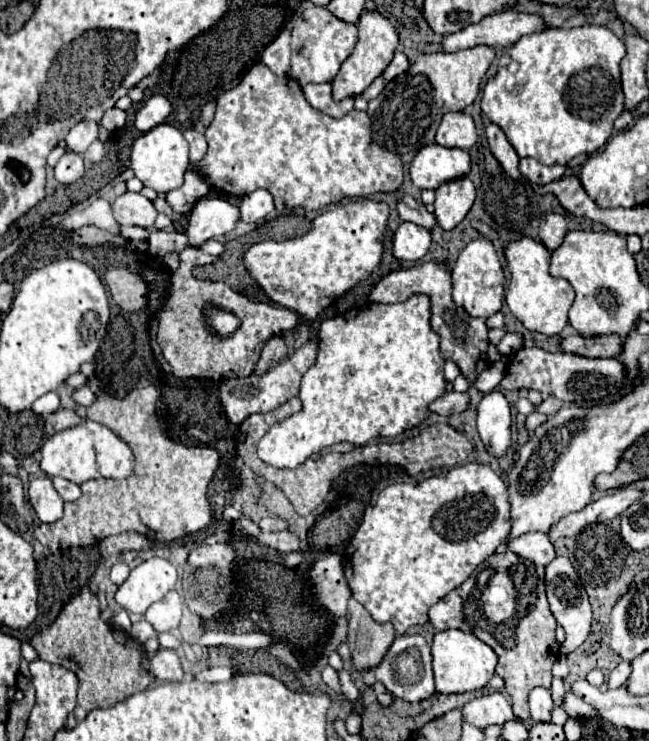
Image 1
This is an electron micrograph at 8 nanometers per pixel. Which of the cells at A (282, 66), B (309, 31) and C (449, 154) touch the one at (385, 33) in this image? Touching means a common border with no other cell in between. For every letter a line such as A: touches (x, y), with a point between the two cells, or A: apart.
A: apart
B: touches (349, 54)
C: apart

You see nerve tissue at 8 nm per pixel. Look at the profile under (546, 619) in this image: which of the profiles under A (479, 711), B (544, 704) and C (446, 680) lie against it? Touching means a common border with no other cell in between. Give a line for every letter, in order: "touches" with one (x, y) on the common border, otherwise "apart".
A: touches (510, 703)
B: touches (529, 694)
C: touches (476, 638)

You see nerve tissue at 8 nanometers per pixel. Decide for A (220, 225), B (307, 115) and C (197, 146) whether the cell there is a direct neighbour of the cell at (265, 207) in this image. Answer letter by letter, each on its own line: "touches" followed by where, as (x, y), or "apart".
A: touches (239, 210)
B: touches (262, 188)
C: apart

